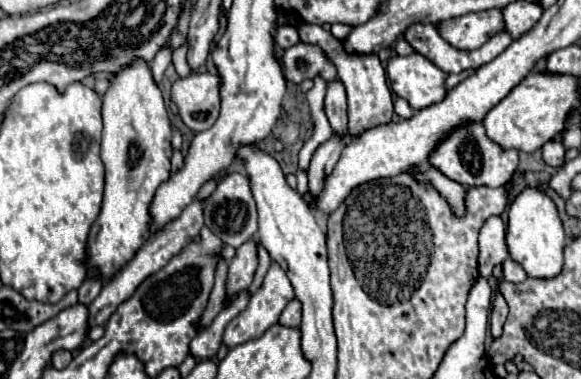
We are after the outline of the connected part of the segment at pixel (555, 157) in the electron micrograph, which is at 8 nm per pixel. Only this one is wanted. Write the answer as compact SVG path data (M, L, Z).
M549 141L543 145L543 159L547 165L559 169L565 163L565 147L561 143Z

